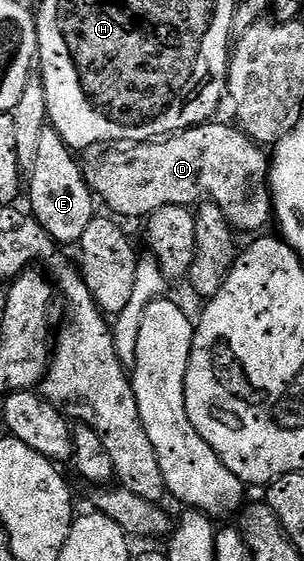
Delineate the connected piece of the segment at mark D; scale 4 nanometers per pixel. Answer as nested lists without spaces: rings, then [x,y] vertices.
[[[207,123],[186,129],[182,133],[167,136],[165,139],[151,139],[145,143],[134,143],[129,147],[114,147],[95,165],[86,165],[86,182],[94,190],[99,202],[106,201],[111,214],[122,217],[145,219],[169,205],[197,206],[207,198],[215,201],[224,211],[235,230],[257,234],[266,224],[271,224],[274,202],[270,195],[270,161],[261,148],[242,131],[230,125]]]

